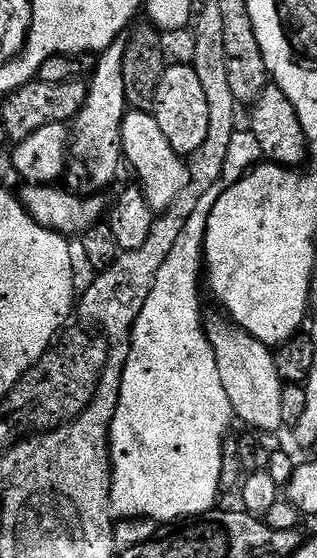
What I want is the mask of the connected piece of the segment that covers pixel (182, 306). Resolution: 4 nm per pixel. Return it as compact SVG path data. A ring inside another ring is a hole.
M249 129L235 130L232 137L232 145L228 145L228 157L224 161L224 173L203 193L200 201L196 205L196 210L184 221L184 229L180 232L180 238L176 240L176 245L172 245L172 253L164 260L164 265L160 265L160 273L156 273L156 285L152 285L152 293L148 293L148 301L144 301L144 309L140 309L140 317L136 317L136 325L132 333L130 342L130 352L128 353L128 365L124 369L124 377L120 385L120 405L116 409L116 417L112 421L110 430L110 510L119 520L122 521L142 521L142 518L155 519L155 524L165 525L175 521L189 519L195 515L202 515L205 511L215 510L218 499L218 486L223 486L221 473L221 446L227 432L231 430L230 422L235 422L236 416L232 405L228 401L228 393L224 393L224 384L220 382L220 369L216 369L216 353L206 336L204 318L202 319L202 303L198 300L198 278L201 280L204 275L204 248L206 245L206 230L208 229L208 217L212 217L212 209L216 209L216 201L232 189L245 177L249 171L254 170L263 162L264 156L260 149L260 141Z

